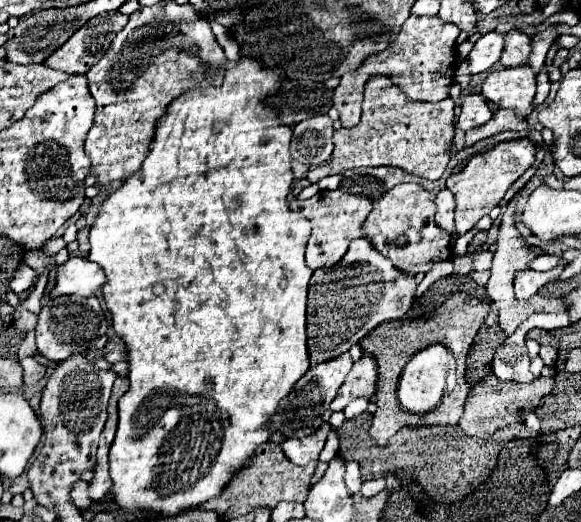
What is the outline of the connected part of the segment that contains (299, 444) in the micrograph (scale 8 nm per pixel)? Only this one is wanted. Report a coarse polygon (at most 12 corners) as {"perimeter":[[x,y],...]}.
{"perimeter":[[329,427],[305,439],[285,439],[281,449],[295,465],[319,459]]}

